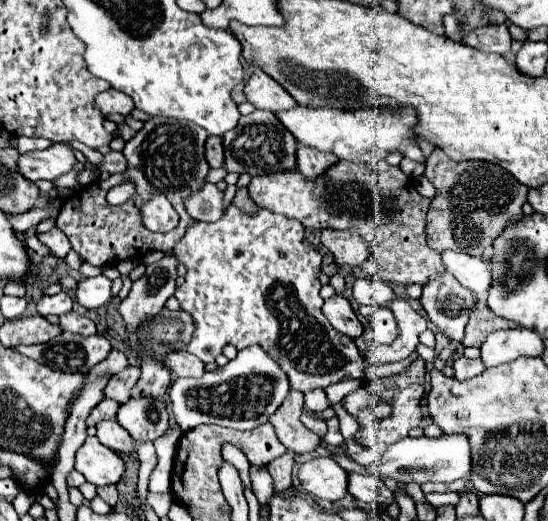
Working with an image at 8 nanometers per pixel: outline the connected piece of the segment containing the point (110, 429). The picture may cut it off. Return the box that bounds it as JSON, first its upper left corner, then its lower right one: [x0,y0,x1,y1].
[97,420,133,454]

